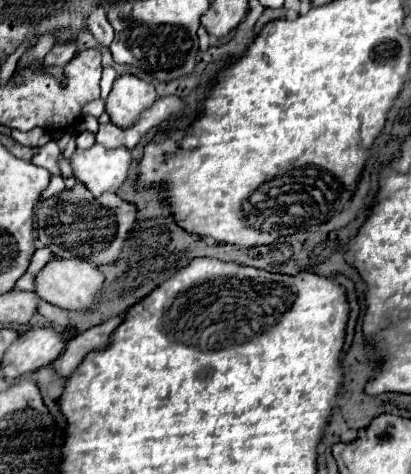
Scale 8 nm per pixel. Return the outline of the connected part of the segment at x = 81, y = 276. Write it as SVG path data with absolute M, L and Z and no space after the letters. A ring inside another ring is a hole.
M53 259L47 263L45 269L37 273L35 291L41 295L43 301L67 309L67 311L89 311L97 303L97 295L103 287L103 273L97 265L81 261L81 259Z

